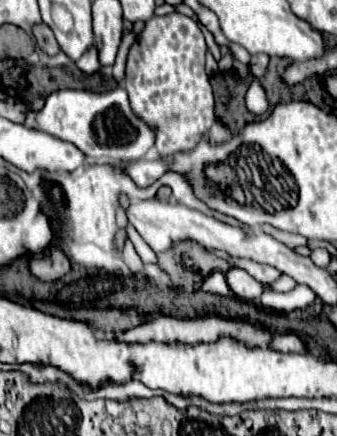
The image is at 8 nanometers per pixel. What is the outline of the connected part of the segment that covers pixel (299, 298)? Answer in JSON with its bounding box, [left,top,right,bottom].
[259,285,315,313]

